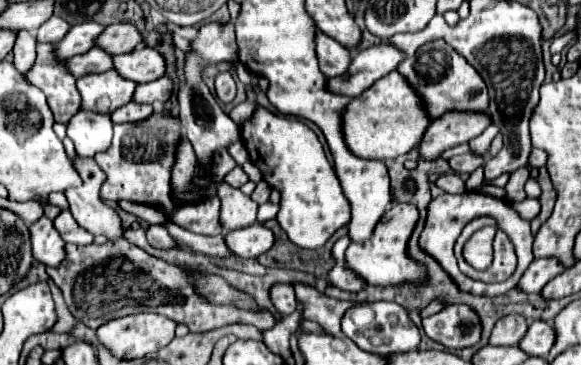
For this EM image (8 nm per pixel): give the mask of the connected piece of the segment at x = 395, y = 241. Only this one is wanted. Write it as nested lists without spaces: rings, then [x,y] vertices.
[[[394,204],[384,216],[378,220],[370,240],[362,243],[351,242],[348,246],[346,268],[354,274],[362,276],[368,286],[398,286],[402,282],[408,284],[424,284],[428,280],[428,270],[424,264],[412,260],[408,256],[408,240],[418,222],[418,208],[414,204]]]

